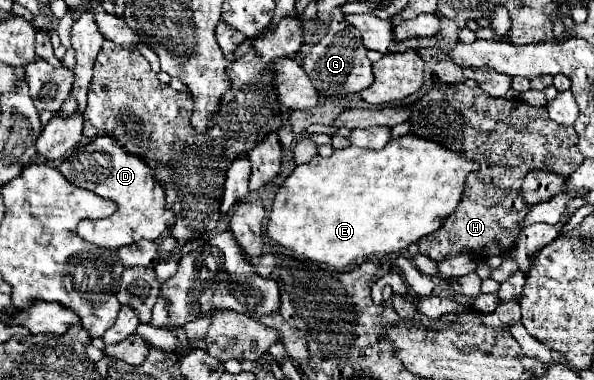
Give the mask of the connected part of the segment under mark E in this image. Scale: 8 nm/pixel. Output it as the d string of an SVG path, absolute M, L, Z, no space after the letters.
M407 133L391 139L383 149L359 149L345 147L335 151L329 159L315 157L307 165L297 165L293 173L277 189L271 219L267 223L267 235L291 249L295 255L307 257L317 263L325 263L343 271L351 261L369 257L373 253L399 253L421 237L431 235L443 227L443 221L457 209L465 177L477 171L479 165L447 149L435 141Z

